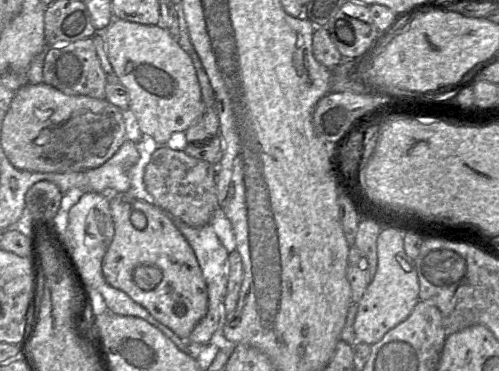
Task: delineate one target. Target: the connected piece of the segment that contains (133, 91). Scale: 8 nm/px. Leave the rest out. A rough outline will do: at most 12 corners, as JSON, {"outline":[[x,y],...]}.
{"outline":[[113,18],[105,51],[142,132],[202,112],[190,56],[159,25]]}

